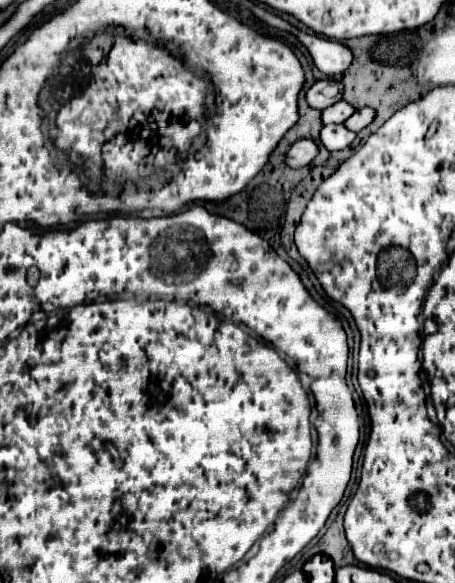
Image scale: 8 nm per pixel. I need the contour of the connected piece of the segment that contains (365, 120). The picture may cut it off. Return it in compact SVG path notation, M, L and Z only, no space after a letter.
M365 107L365 109L359 109L359 111L355 111L347 121L345 121L345 127L349 129L349 131L361 131L363 127L367 127L371 121L373 121L373 117L375 117L375 111L373 109L369 109L369 107Z

